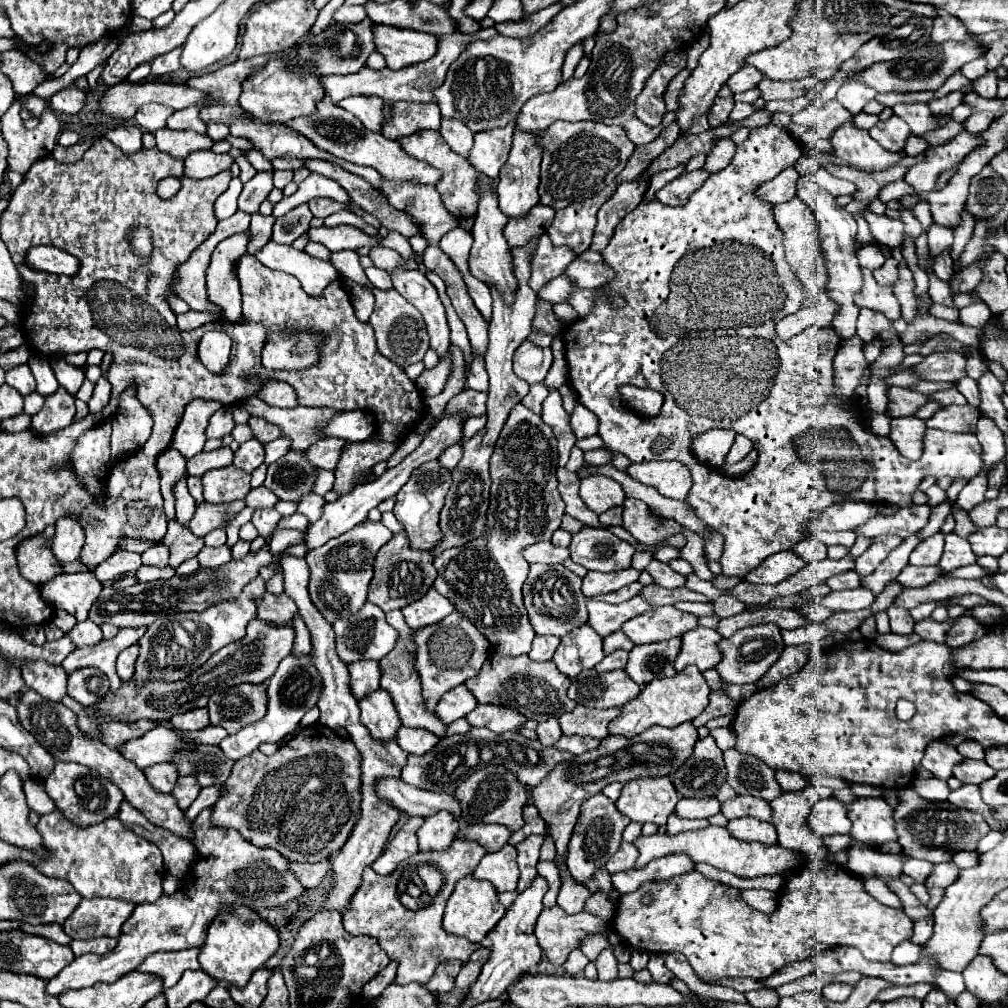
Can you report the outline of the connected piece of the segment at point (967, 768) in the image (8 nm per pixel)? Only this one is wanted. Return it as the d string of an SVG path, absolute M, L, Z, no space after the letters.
M963 760L953 768L953 776L963 784L981 784L995 776L995 770L985 760Z

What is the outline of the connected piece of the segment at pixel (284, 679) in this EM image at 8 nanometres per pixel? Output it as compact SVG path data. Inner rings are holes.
M311 654L287 656L285 660L281 660L277 672L269 678L267 696L269 696L267 714L259 722L249 724L245 728L241 728L237 734L231 734L221 740L219 746L223 748L227 758L239 760L239 758L251 754L259 744L279 742L281 738L291 736L299 728L299 722L305 716L305 712L311 710L313 706L317 706L317 700L321 698L321 674L313 666L313 656Z

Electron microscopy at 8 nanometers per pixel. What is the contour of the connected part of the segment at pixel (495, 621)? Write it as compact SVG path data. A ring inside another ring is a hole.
M521 402L515 404L495 444L495 452L491 456L489 474L493 484L491 484L491 504L487 512L485 536L479 540L471 540L467 546L445 550L441 556L435 558L437 580L433 586L437 588L437 592L449 598L455 610L465 614L465 618L469 618L477 626L477 630L485 634L493 652L501 656L529 654L531 642L535 638L521 596L521 586L529 572L529 564L521 556L521 550L539 540L551 540L551 534L561 526L565 504L557 492L557 476L555 476L557 464L559 464L559 454L557 454L557 438L553 434L553 428L547 426L541 420L541 416L529 412L529 408L525 408Z

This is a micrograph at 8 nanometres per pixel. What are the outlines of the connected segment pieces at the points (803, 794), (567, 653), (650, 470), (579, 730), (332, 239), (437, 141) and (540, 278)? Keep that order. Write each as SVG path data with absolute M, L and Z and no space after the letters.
M809 784L807 788L799 790L799 792L787 792L787 794L781 794L779 798L775 798L771 804L773 808L773 826L777 828L777 836L779 836L779 844L787 850L793 850L797 854L803 856L805 862L809 862L811 858L817 860L817 858L823 858L823 854L827 852L823 842L813 836L813 832L809 832L809 826L807 826L807 814L811 810L813 804L817 804L817 800L823 800L823 798L829 798L833 796L833 790L831 788L823 788L823 786L813 786Z
M583 624L581 628L569 632L569 636L561 638L553 662L565 676L573 678L583 670L593 668L603 660L603 656L601 636L589 624Z
M645 462L645 464L631 464L627 474L639 482L655 486L663 496L675 500L687 500L689 490L693 486L691 474L687 466L681 462Z
M577 704L571 712L559 718L559 726L565 736L591 736L591 738L607 738L607 724L619 716L617 708L585 708Z
M339 224L335 228L311 228L309 232L311 242L321 242L325 244L331 252L341 252L341 250L359 250L359 248L375 248L381 246L383 238L379 234L367 234L357 226L349 224Z
M421 130L421 132L415 132L411 136L405 136L405 138L399 138L399 144L401 148L413 156L415 160L425 160L429 166L437 168L441 172L441 180L435 184L437 192L441 194L441 202L445 204L445 208L449 210L451 216L455 216L457 220L467 220L467 218L473 218L475 212L477 212L477 196L475 196L475 178L477 178L477 172L475 168L467 162L465 156L459 156L455 154L447 142L443 140L443 136L437 132L437 130Z
M543 234L539 240L539 246L531 260L531 278L529 286L539 292L551 278L561 276L565 268L577 258L577 254L571 248L565 246L553 246L549 236Z

